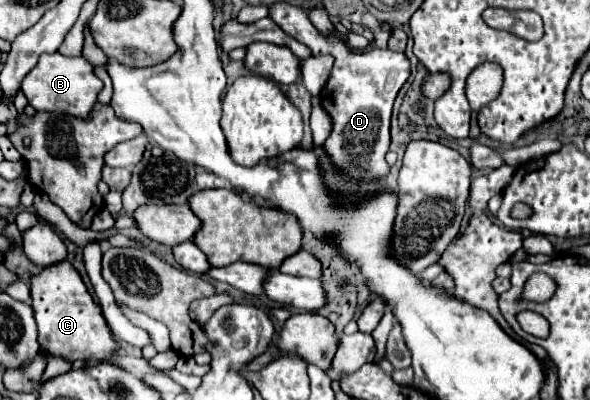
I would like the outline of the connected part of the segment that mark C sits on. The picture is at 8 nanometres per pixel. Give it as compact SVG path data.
M69 261L41 269L31 277L31 299L39 327L39 345L43 355L61 355L63 359L83 359L89 367L107 361L119 351L119 341L111 333L99 303L89 295L81 275Z

